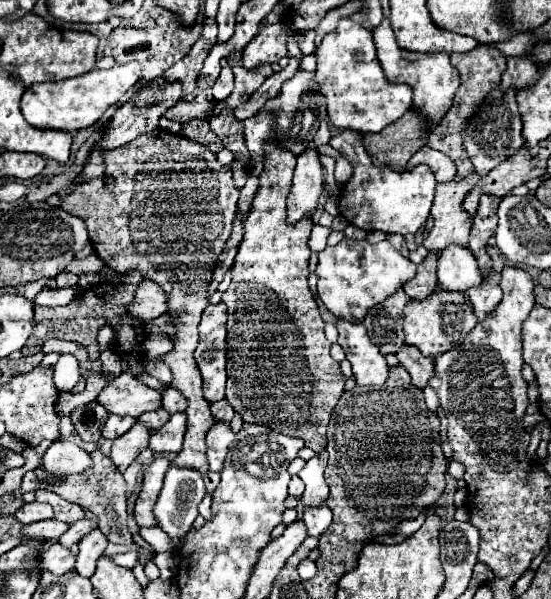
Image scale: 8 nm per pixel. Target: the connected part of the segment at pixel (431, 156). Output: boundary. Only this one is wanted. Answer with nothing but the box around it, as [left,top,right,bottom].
[406,145,456,183]

